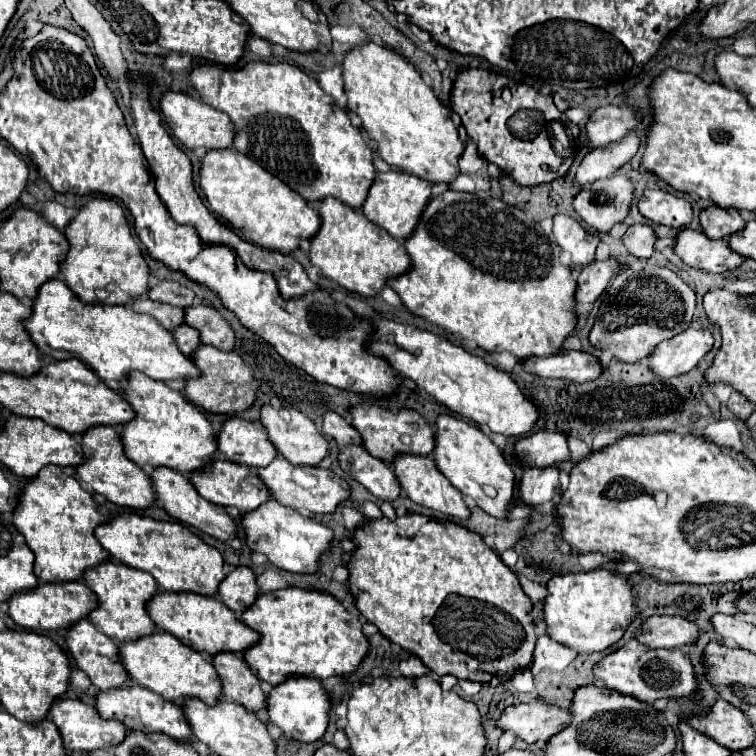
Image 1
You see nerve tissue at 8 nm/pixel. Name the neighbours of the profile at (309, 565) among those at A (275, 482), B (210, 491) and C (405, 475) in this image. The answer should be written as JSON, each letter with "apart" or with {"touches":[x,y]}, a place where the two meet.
{"A":{"touches":[277,501]},"B":{"touches":[256,507]},"C":"apart"}

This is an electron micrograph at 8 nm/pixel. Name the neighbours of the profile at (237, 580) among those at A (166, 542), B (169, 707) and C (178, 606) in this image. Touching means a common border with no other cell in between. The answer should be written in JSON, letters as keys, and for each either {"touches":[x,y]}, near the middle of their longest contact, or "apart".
{"A":{"touches":[219,583]},"B":"apart","C":{"touches":[226,605]}}

